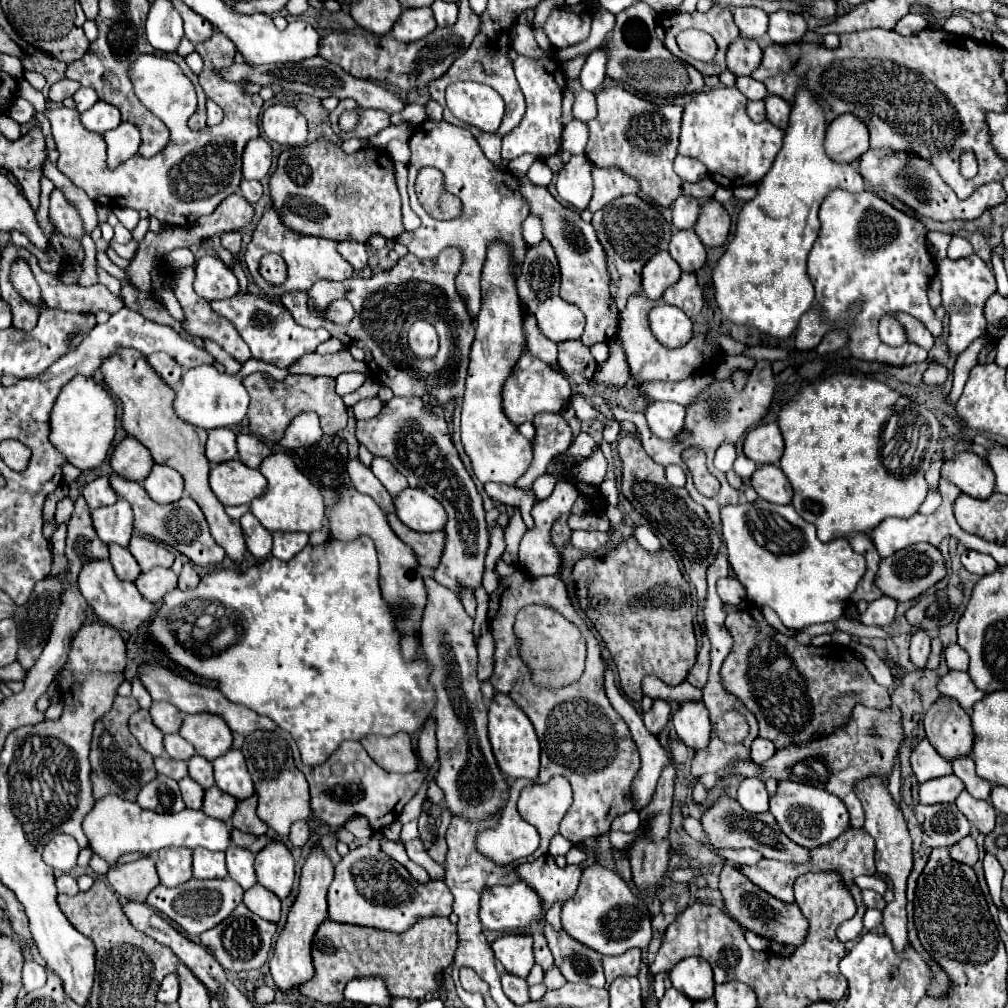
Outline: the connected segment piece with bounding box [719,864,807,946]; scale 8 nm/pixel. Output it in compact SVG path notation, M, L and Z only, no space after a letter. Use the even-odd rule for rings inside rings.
M725 864L719 876L719 890L723 894L723 902L727 912L747 930L757 932L763 938L781 942L781 944L793 944L799 946L805 940L807 934L807 920L801 914L797 904L785 904L777 898L773 898L771 894L767 894L765 890L757 888L747 876L743 876L743 872L739 872L735 866Z

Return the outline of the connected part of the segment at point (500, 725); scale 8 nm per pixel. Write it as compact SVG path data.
M497 692L489 706L489 740L499 768L509 778L537 778L540 768L540 744L527 714L503 692Z

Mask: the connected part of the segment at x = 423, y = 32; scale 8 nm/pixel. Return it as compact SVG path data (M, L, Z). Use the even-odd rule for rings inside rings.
M411 8L403 10L395 28L391 30L399 42L417 42L435 30L435 18L431 8Z

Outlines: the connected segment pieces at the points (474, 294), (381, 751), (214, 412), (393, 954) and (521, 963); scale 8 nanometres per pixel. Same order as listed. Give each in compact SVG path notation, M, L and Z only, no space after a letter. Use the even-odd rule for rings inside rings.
M425 120L415 128L415 136L409 138L409 148L409 198L413 212L421 218L421 226L413 232L403 232L399 238L394 239L394 243L405 244L411 254L423 260L433 260L445 248L459 248L463 252L463 264L455 278L455 286L459 296L463 296L463 302L467 304L467 312L471 312L471 318L475 320L481 304L481 270L485 264L487 248L495 242L509 246L515 266L521 266L529 248L523 238L523 220L529 216L529 206L517 190L517 180L511 174L503 174L495 166L491 166L473 134L465 128L457 128L445 120ZM425 166L441 170L445 174L447 190L463 202L463 210L457 218L447 222L429 218L429 214L417 202L413 184L417 172Z
M397 732L397 736L365 736L361 746L367 754L383 768L391 772L413 772L419 766L419 760L413 754L413 746L407 734Z
M255 358L247 360L235 376L229 376L225 372L221 374L213 366L195 366L195 368L187 370L181 376L181 386L175 396L175 404L173 404L175 414L181 420L187 420L187 424L193 424L193 426L199 426L205 430L239 424L245 418L247 406L249 406L249 396L247 396L247 390L243 388L243 378L258 371L268 372L275 380L279 381L285 379L289 374L287 369L277 368L275 365Z
M421 918L413 928L401 934L393 932L381 932L375 928L361 928L361 926L349 926L339 924L333 920L327 920L319 926L313 938L313 968L315 976L307 980L307 984L299 984L299 992L307 998L319 1000L323 1004L339 1004L343 1002L343 988L349 980L355 976L381 976L387 984L387 990L393 998L411 998L411 1000L423 1000L427 992L435 990L435 974L443 972L455 956L457 950L457 924L453 924L449 918Z
M505 934L499 936L491 948L495 958L503 964L503 968L515 976L527 978L529 970L533 968L533 950L531 950L531 936L529 934Z

